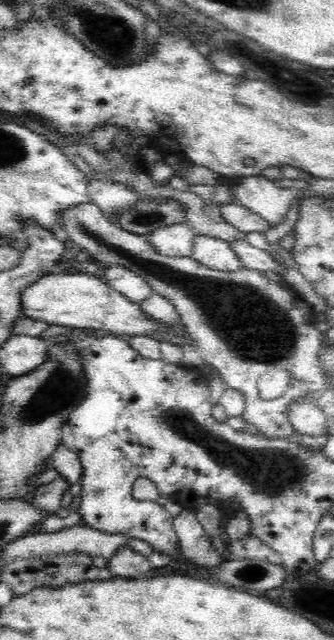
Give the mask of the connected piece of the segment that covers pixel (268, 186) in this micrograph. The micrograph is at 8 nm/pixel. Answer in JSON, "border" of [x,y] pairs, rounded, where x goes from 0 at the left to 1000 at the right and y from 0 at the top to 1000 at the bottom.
{"border":[[[781,270],[719,278],[707,286],[695,286],[689,295],[701,300],[710,317],[781,336],[814,356],[847,347],[868,327],[871,313],[901,306],[907,300],[907,297],[829,292]]]}

